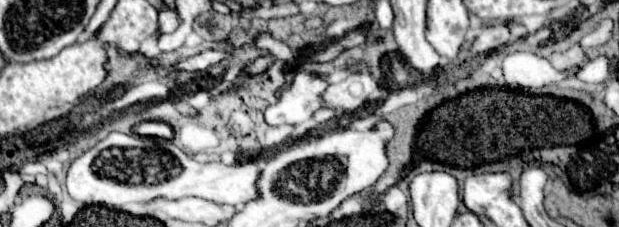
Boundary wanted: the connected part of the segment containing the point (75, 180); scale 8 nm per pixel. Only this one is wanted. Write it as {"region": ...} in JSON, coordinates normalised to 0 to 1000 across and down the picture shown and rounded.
{"region":[[[183,581],[170,617],[144,652],[144,722],[124,687],[108,740],[108,846],[118,881],[160,899],[176,925],[199,925],[208,899],[237,890],[254,863],[292,872],[318,863],[354,899],[396,899],[415,863],[412,802],[418,775],[415,705],[383,714],[376,731],[357,714],[318,714],[286,643],[260,608]]]}

